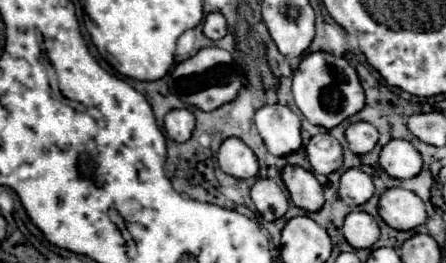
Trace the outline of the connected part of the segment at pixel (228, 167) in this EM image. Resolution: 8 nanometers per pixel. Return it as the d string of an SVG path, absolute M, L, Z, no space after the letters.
M227 138L219 148L217 160L221 170L235 178L255 178L259 172L255 152L239 138Z

